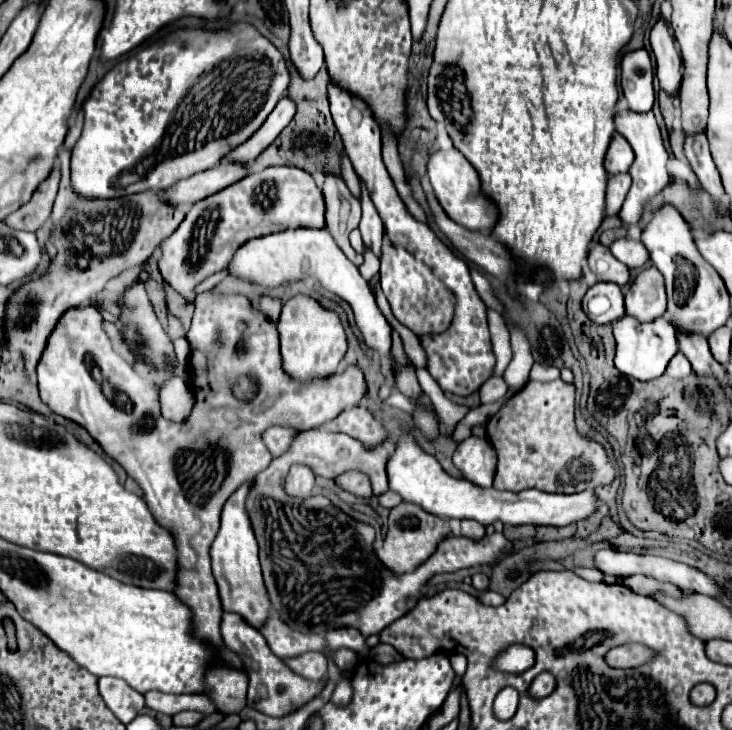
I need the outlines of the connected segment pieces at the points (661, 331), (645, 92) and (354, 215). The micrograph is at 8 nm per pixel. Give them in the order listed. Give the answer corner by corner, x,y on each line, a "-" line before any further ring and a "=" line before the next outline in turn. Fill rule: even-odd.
623,316
613,326
613,336
617,340
615,368
625,376
631,376
631,378
643,380
643,382
659,378
665,372
665,368
667,368
669,360
673,358
673,354
677,354
677,350
679,350
677,332
669,324
669,320
665,320
665,318
657,318
649,324
641,324
641,322
633,320
631,316
=
645,48
629,52
621,60
621,88
631,112
649,112
653,108
653,70
=
333,176
325,178
323,184
323,198
325,198
325,228
343,250
343,254
355,264
363,264
363,256
357,254
349,244
349,232
359,226
361,220
361,204
357,198
351,196
343,180

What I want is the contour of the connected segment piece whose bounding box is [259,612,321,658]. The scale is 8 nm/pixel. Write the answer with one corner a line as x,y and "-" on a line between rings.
277,612
271,613
259,628
259,632
265,636
269,648
279,658
299,656
301,652
309,652
309,650
321,650
321,634
315,632
303,634
299,630
293,630
283,622

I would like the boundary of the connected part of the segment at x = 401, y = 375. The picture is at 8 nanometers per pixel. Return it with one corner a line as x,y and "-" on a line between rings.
397,366
397,388
401,394
405,394
407,398
421,398
423,396
423,390
415,378
415,368
409,366
409,368
401,368

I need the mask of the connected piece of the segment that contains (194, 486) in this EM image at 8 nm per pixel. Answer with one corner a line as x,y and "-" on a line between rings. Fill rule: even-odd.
203,292
203,294
199,294
199,296
197,296
197,298
195,298
195,310
194,310
194,314
193,314
193,318
192,318
192,321
191,321
191,326
190,326
190,329
189,329
189,331
188,331
188,333
187,333
187,335
186,335
186,339
187,339
187,341
188,341
188,343
189,343
189,346
190,346
190,350
191,350
191,355
190,355
190,359
189,359
189,363
190,363
190,368
189,368
189,380
190,380
190,381
191,381
191,382
190,382
190,383
191,383
191,390
193,390
193,394
195,394
195,404
193,404
193,410
191,410
191,414
189,414
189,418
187,418
187,420
185,420
185,422
171,422
171,420
167,420
167,418
163,418
163,414
161,414
161,406
159,406
159,390
157,390
157,384
155,384
155,382
153,382
153,380
151,380
151,378
147,378
147,376
141,376
141,374
137,374
137,372
135,372
135,370
133,370
133,366
131,366
131,364
129,364
129,362
125,362
125,360
123,360
123,358
121,358
121,356
119,356
119,354
117,354
117,352
115,352
115,350
113,350
113,346
111,346
111,340
109,340
109,338
107,338
107,334
105,334
105,332
103,332
103,316
101,316
101,312
99,312
99,310
97,310
97,308
95,308
95,306
87,306
87,308
83,308
83,310
69,310
69,312
67,312
67,314
65,314
65,316
63,316
63,318
61,318
61,324
57,324
57,328
55,328
55,330
53,330
53,334
51,334
51,336
49,336
49,342
47,342
47,348
45,348
45,352
43,352
43,356
41,356
41,360
39,360
39,364
37,364
37,380
39,380
39,396
41,396
41,400
43,400
43,402
45,402
45,404
47,404
47,406
49,406
49,408
51,408
51,410
53,410
53,412
57,412
57,414
61,414
61,416
65,416
65,418
69,418
69,420
73,420
73,422
77,422
77,424
81,424
81,426
83,426
83,428
87,428
87,432
89,432
89,434
91,434
91,436
93,436
93,438
95,438
95,440
97,440
97,442
99,442
99,444
101,444
101,448
103,448
103,450
105,450
105,454
109,454
109,456
111,456
111,458
113,458
113,460
117,460
117,462
119,462
119,464
121,464
121,466
123,466
123,468
125,468
125,472
127,472
127,474
129,474
129,476
131,476
131,478
133,478
133,480
135,480
135,482
137,482
137,484
139,484
139,486
141,486
141,488
143,488
143,498
145,498
145,502
147,502
147,504
149,504
149,508
151,508
151,512
153,512
153,516
157,516
157,520
161,520
161,524
165,524
165,528
173,528
173,536
177,536
177,548
179,548
179,552
181,552
181,580
177,580
177,596
181,596
181,600
185,600
185,604
189,604
189,606
191,606
191,608
193,608
193,612
195,612
195,616
197,616
197,632
201,632
201,636
209,636
209,640
221,640
221,634
219,634
219,622
221,622
221,612
223,612
223,610
221,610
221,600
219,600
219,594
217,594
217,584
215,584
215,579
214,579
214,577
213,577
213,574
212,574
212,567
211,567
211,559
210,559
210,554
209,554
209,550
210,550
210,548
209,548
209,544
211,544
211,542
213,542
213,536
215,536
215,534
217,534
217,524
219,524
219,514
221,514
221,508
223,508
223,504
225,504
225,500
227,500
227,498
229,498
229,496
231,496
231,494
233,494
233,492
235,492
235,490
237,490
237,488
239,488
239,484
241,484
241,482
245,482
245,480
249,480
249,478
255,478
255,476
257,476
257,474
259,474
259,472
263,472
263,470
265,470
265,468
267,468
267,466
269,466
269,462
271,462
271,454
269,454
269,450
267,450
267,446
265,446
265,444
263,444
263,438
261,438
261,434
263,434
263,432
265,432
265,428
269,428
269,424
289,424
289,426
295,426
295,428
301,428
301,430
309,430
309,428
315,428
315,426
321,426
321,424
325,424
325,422
329,422
329,420
333,420
333,418
337,418
337,416
339,416
339,414
341,414
341,412
343,412
343,410
347,410
347,408
353,408
353,406
355,406
355,404
357,404
357,402
359,402
359,400
361,400
361,398
363,398
363,394
365,394
365,380
363,380
363,374
361,374
361,370
359,370
359,368
357,368
357,366
349,366
349,368
347,368
347,370
345,370
345,372
341,372
341,374
337,374
337,376
333,376
333,380
325,380
325,384
309,384
309,388
297,388
297,384
289,384
289,380
285,380
285,372
281,372
281,354
279,354
279,336
277,336
277,328
275,328
275,324
273,324
273,322
269,322
269,320
267,320
267,318
265,318
265,316
263,316
263,314
259,314
259,312
255,312
255,310
253,310
253,308
251,308
251,304
249,304
249,300
247,300
247,298
245,298
245,296
215,296
215,294
213,294
213,292
-
241,376
247,376
247,378
253,378
253,380
255,380
255,384
257,384
257,392
255,392
255,396
253,396
253,398
251,398
251,400
249,400
249,402
247,402
247,400
241,400
241,398
239,398
239,400
237,400
237,398
235,398
235,396
233,396
233,388
235,388
235,386
237,386
237,382
239,382
239,378
241,378
-
103,386
107,386
107,388
109,388
109,390
111,390
111,394
115,394
115,396
117,396
117,394
127,394
127,398
129,398
129,404
131,404
131,406
129,406
129,408
119,408
119,406
115,406
115,402
113,402
113,400
109,400
109,398
107,398
107,394
105,394
105,390
103,390
-
145,418
149,418
149,420
151,420
151,426
147,426
147,430
145,430
145,432
141,432
141,430
139,430
139,426
143,426
143,424
141,424
141,422
143,422
143,420
145,420

